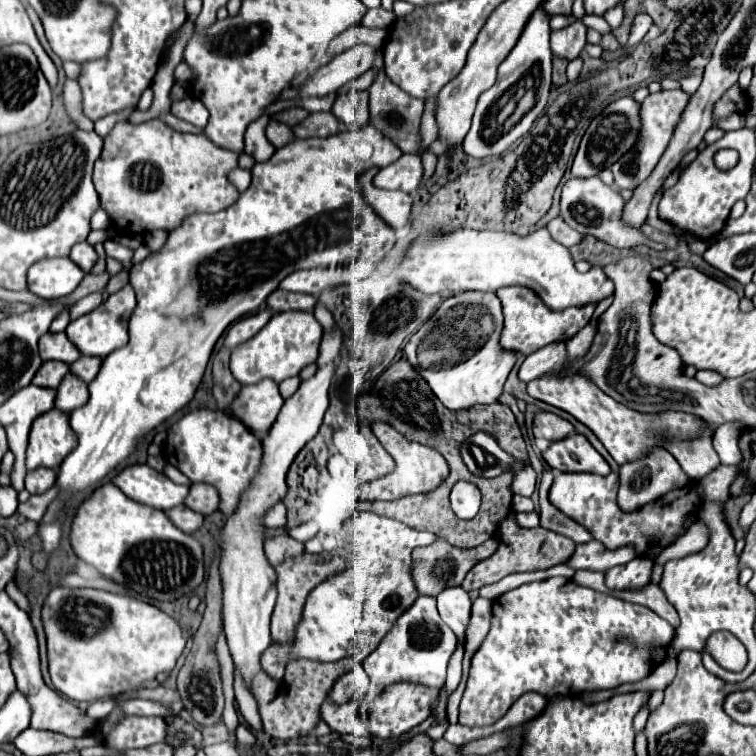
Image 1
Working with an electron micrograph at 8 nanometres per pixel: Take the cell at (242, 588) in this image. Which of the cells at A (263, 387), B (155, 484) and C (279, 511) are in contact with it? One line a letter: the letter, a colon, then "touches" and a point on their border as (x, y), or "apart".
A: touches (275, 419)
B: apart
C: touches (267, 511)

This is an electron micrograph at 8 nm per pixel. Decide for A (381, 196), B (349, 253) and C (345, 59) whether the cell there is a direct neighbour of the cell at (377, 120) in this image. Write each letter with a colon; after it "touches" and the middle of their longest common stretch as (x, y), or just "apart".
A: apart
B: touches (387, 137)
C: touches (374, 59)

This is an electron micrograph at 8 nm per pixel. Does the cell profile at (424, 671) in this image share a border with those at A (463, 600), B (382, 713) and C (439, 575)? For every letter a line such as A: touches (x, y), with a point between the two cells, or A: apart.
A: touches (443, 620)
B: touches (410, 681)
C: touches (427, 595)

